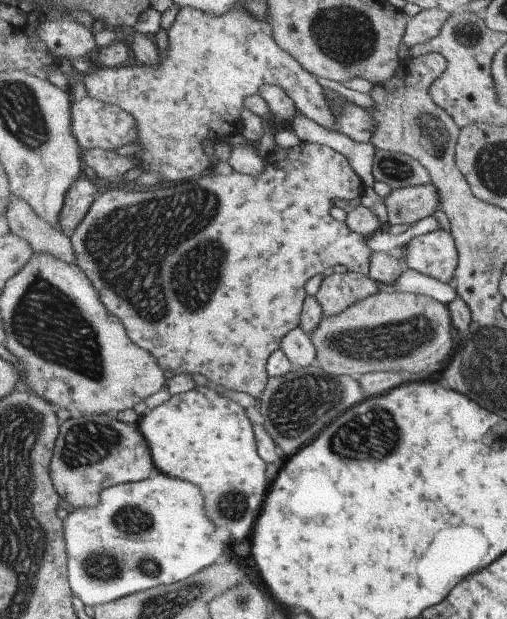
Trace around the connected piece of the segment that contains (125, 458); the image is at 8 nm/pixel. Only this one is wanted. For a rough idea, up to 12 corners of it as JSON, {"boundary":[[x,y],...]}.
{"boundary":[[74,414],[52,481],[75,509],[157,473],[137,423]]}

